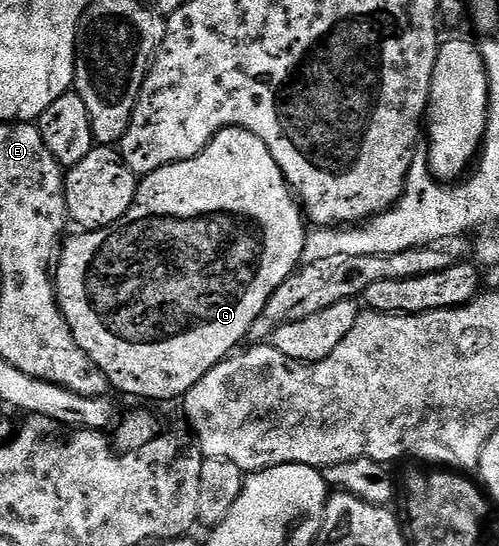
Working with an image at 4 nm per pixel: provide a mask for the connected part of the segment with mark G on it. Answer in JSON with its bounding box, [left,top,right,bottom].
[55,127,307,399]

